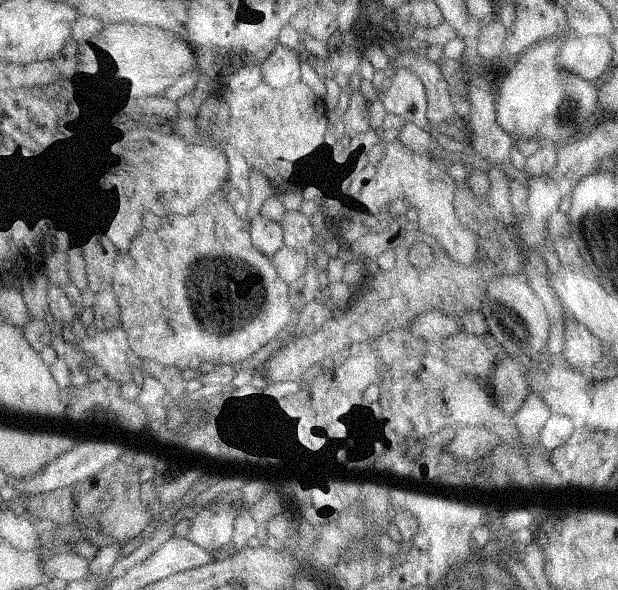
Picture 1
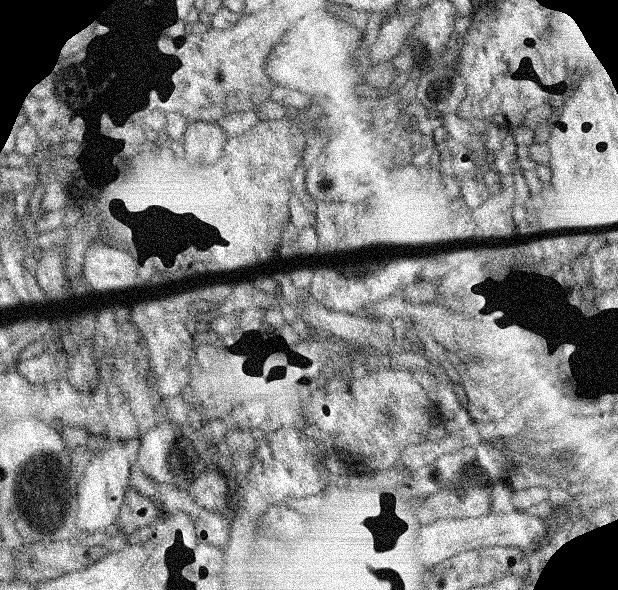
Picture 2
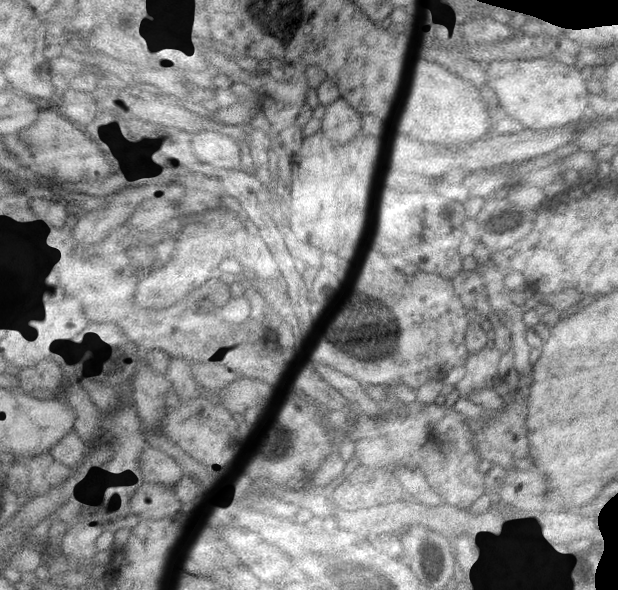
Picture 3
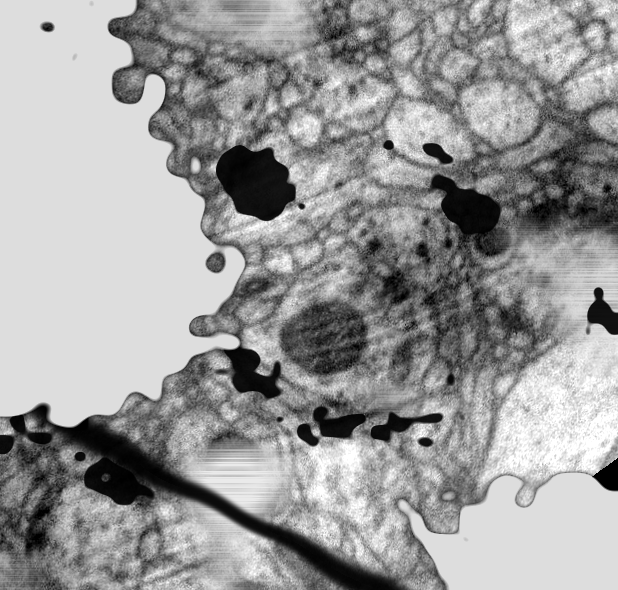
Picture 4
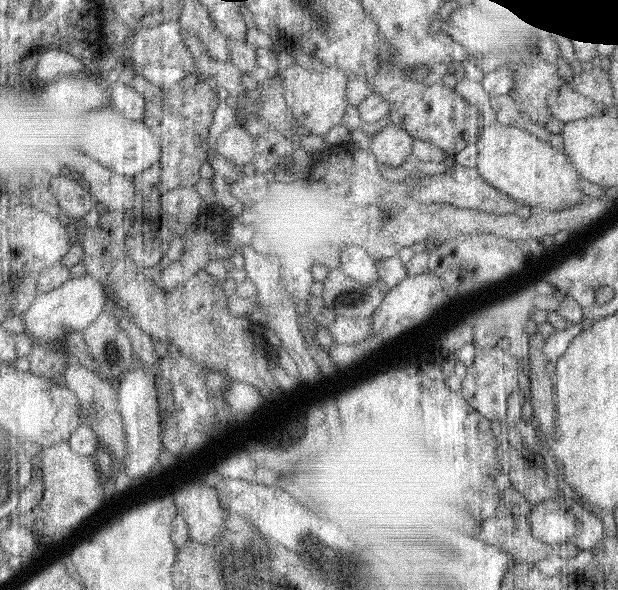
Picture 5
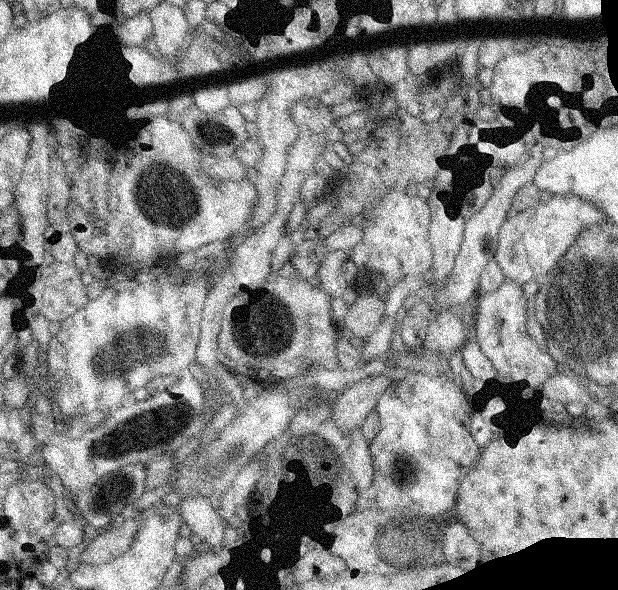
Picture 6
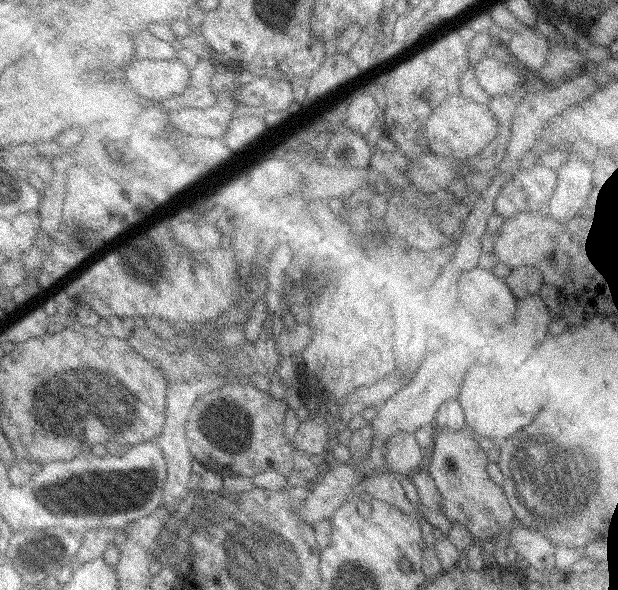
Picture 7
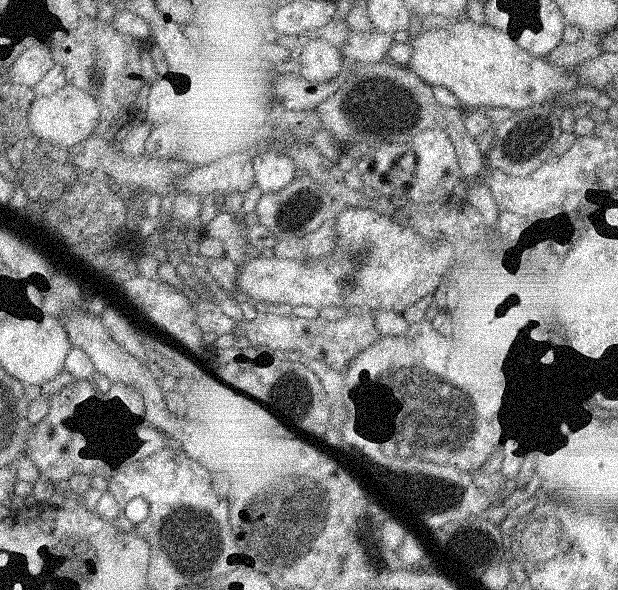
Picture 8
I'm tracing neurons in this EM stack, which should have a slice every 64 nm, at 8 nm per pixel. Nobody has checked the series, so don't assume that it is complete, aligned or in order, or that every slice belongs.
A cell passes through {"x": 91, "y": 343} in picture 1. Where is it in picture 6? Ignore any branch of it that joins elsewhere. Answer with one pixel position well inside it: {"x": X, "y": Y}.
{"x": 58, "y": 294}

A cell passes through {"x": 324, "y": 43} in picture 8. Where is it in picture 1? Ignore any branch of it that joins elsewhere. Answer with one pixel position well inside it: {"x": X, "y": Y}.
{"x": 281, "y": 67}

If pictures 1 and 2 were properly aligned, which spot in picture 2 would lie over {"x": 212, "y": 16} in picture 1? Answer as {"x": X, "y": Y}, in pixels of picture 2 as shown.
{"x": 221, "y": 51}

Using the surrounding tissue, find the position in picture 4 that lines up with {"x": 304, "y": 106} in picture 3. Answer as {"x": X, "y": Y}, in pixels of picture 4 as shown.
{"x": 262, "y": 101}

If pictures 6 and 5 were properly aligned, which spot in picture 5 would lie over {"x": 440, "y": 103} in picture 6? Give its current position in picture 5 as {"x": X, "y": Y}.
{"x": 132, "y": 248}

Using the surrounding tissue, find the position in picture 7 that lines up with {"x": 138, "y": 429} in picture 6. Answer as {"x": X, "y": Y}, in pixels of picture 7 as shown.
{"x": 87, "y": 488}

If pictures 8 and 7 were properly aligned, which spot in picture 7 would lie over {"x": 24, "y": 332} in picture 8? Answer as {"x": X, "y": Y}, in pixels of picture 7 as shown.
{"x": 502, "y": 388}

